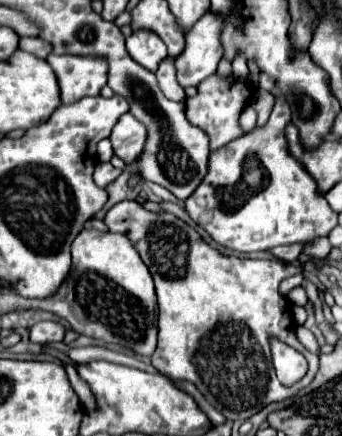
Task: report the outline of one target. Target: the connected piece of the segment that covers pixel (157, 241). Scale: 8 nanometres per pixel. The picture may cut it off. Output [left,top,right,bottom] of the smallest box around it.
[104,200,318,418]

